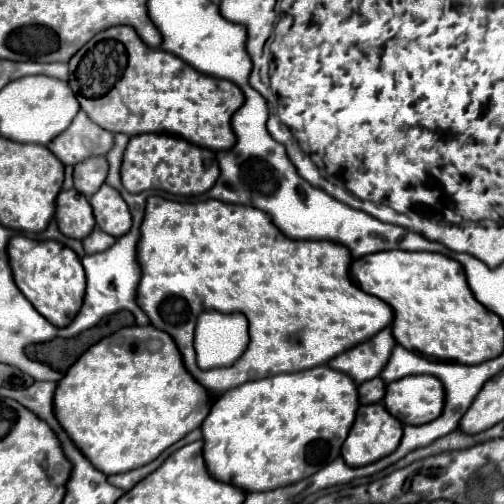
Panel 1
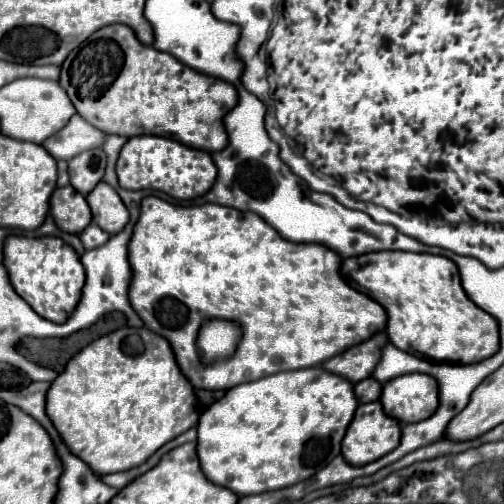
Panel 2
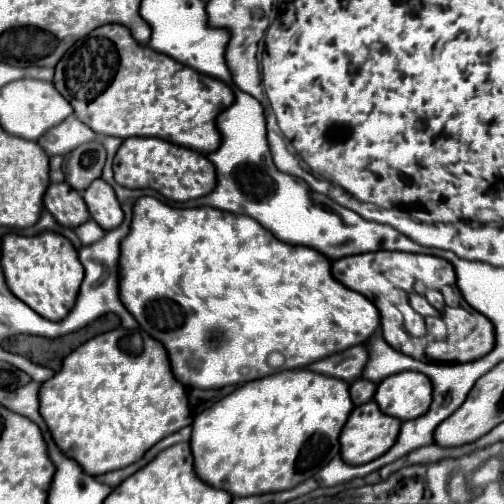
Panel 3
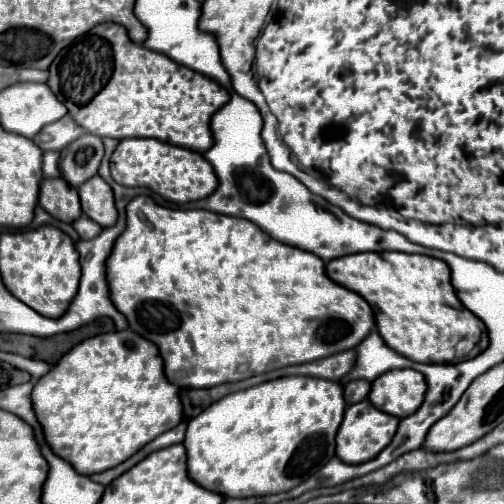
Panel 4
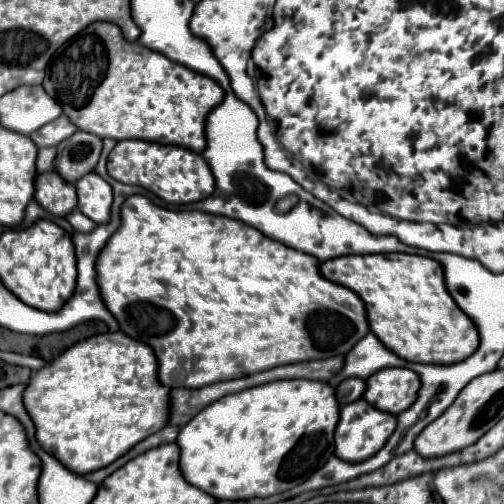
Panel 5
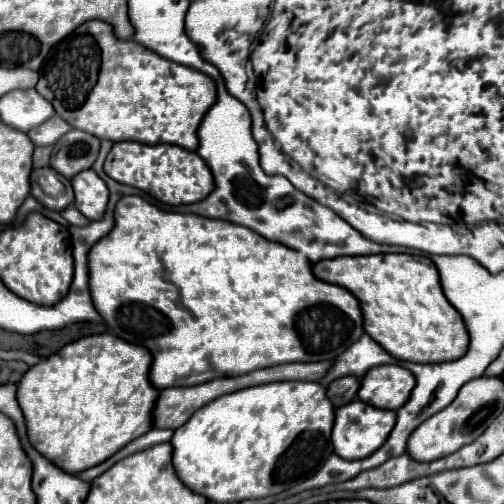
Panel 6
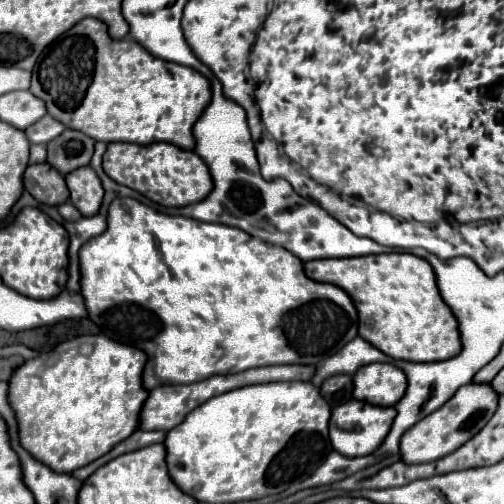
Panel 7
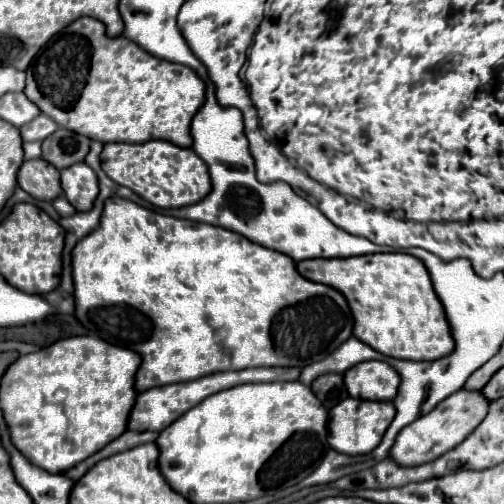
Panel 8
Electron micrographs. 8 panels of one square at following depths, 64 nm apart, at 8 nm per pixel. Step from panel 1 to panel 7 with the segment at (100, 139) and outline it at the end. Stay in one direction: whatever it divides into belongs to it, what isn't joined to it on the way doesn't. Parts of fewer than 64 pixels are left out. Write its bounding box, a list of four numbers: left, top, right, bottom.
[24,114,64,144]

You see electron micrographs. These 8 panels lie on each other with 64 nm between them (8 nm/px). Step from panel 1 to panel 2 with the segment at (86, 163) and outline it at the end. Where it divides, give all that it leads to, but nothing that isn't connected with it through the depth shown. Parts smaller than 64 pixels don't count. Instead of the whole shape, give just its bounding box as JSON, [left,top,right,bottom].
[68,148,106,196]

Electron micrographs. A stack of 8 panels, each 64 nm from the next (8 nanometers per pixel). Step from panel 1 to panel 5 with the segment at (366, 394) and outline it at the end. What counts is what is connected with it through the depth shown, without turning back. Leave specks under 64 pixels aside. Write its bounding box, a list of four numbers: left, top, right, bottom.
[336,378,364,406]

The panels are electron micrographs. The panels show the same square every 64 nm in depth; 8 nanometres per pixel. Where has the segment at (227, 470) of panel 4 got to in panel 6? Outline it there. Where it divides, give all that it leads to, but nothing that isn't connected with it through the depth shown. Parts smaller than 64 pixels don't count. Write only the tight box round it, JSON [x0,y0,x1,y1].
[170,382,334,502]

